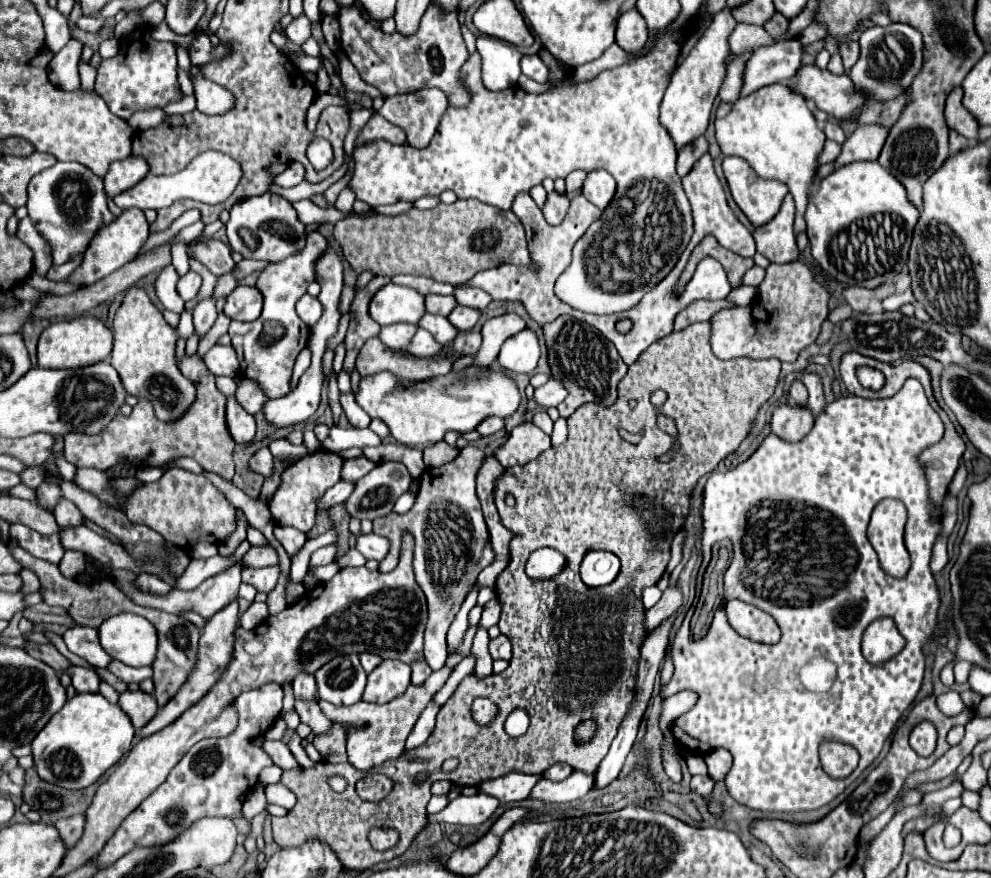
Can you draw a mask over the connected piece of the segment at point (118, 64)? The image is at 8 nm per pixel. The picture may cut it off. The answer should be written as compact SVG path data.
M154 1L142 9L142 25L120 41L120 53L102 61L96 77L96 93L106 101L110 111L120 119L130 119L134 111L160 107L180 97L180 85L176 79L176 51L172 43L158 43L150 39L150 31L164 19L164 5Z

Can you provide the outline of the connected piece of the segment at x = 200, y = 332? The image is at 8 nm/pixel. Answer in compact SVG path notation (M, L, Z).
M212 297L210 299L204 299L196 309L194 309L194 331L196 331L196 335L202 339L208 331L210 331L210 327L214 325L214 321L216 321L216 303L212 301Z

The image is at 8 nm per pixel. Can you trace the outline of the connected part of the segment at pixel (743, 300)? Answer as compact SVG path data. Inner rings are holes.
M742 285L742 287L734 289L734 291L728 295L728 299L730 299L730 301L734 301L734 303L738 303L740 307L748 307L748 305L752 305L752 303L754 303L756 295L758 295L758 287Z

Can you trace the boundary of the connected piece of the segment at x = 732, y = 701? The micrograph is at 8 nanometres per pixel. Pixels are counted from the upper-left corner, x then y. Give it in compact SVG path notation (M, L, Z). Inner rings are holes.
M908 379L896 397L862 399L850 395L836 399L816 417L812 431L800 443L786 443L776 435L768 435L748 461L728 473L712 473L708 477L702 505L702 549L712 549L714 541L724 537L732 539L734 559L732 573L726 573L726 599L752 603L776 617L782 637L776 645L746 639L726 623L726 613L718 609L704 639L694 641L682 631L676 633L672 641L674 675L662 689L662 695L670 697L682 689L692 689L700 695L696 707L672 723L672 735L684 753L706 755L718 747L732 753L734 763L724 781L738 803L762 811L802 811L830 803L878 757L886 739L894 733L898 719L914 703L924 675L922 647L928 643L928 637L932 637L936 609L940 605L938 587L928 567L940 523L932 523L932 503L928 499L924 471L918 465L918 453L940 441L942 435L944 425L930 407L922 385L916 379ZM886 497L900 499L908 509L906 549L912 557L912 567L904 579L896 579L880 567L878 555L866 537L870 513L874 505ZM792 503L812 507L816 539L804 537L806 529L800 527L804 519L800 519L800 515L794 519L796 507L792 507ZM754 507L758 511L752 511L752 515L756 513L758 519L750 521L748 513ZM880 617L894 619L900 635L906 639L906 647L886 663L872 665L864 659L860 641L864 629ZM812 657L826 657L838 667L838 675L828 693L812 693L804 689L798 679L800 667ZM824 741L854 747L860 755L860 767L846 779L826 775L818 757L818 749Z

